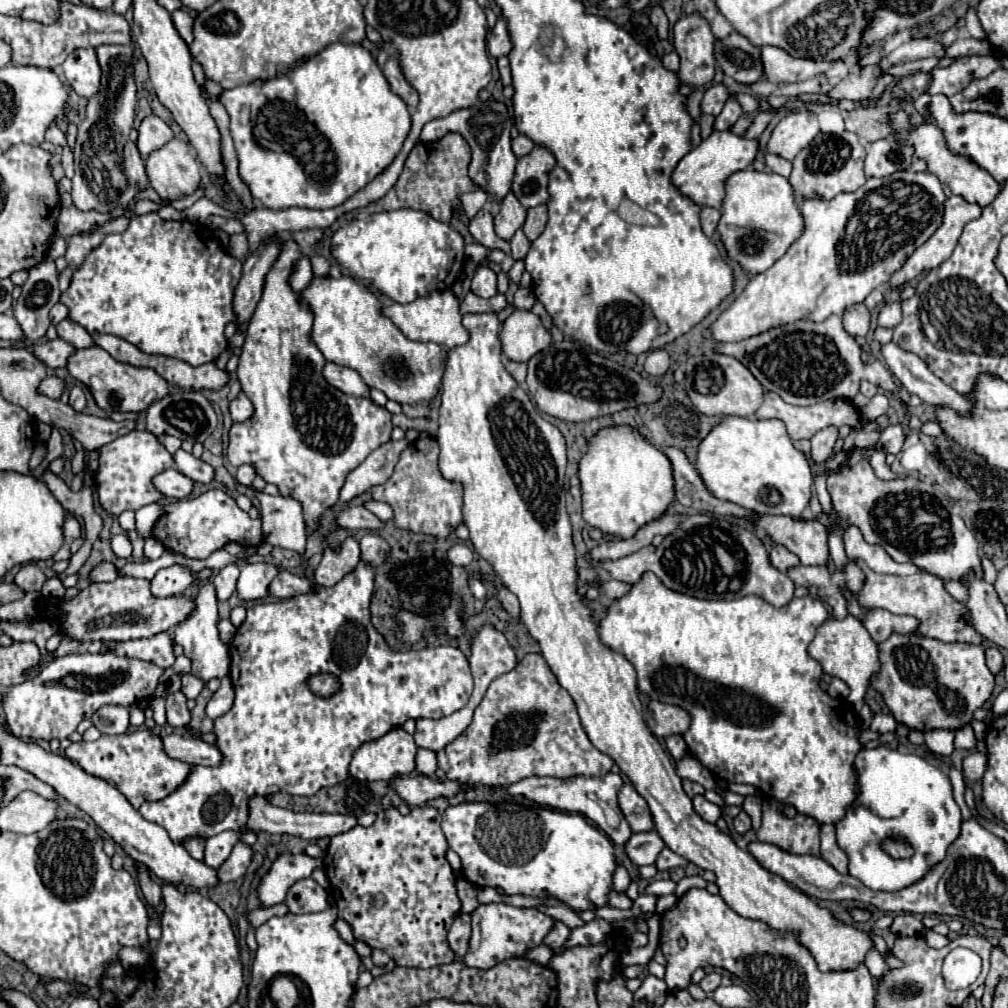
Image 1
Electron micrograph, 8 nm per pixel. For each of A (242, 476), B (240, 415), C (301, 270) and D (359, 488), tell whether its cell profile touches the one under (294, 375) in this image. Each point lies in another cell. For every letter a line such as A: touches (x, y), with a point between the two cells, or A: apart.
A: touches (249, 465)
B: touches (251, 403)
C: touches (289, 276)
D: touches (356, 467)

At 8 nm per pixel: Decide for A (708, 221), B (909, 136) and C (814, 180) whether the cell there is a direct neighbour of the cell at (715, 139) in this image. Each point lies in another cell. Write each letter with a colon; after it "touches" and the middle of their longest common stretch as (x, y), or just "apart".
A: touches (711, 206)
B: apart
C: apart

